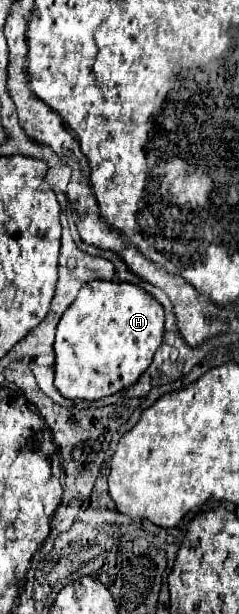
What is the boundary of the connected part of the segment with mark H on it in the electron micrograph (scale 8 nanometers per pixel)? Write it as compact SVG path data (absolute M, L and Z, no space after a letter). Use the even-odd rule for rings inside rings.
M90 281L80 289L78 297L64 311L58 323L54 341L54 353L56 353L54 385L64 397L72 401L74 399L94 401L100 397L114 395L136 383L136 379L146 371L146 367L152 363L156 349L162 345L162 337L164 337L164 309L144 289L120 281Z

